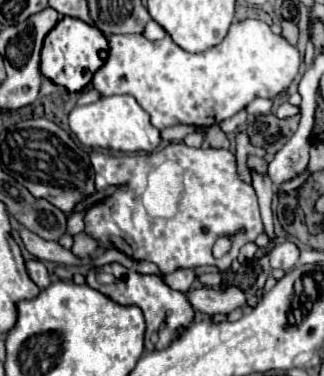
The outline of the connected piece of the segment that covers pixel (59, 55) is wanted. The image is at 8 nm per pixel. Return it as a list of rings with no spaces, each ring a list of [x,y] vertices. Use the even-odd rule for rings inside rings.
[[[64,16],[54,26],[54,30],[50,30],[50,34],[46,34],[44,38],[42,56],[40,56],[40,72],[46,78],[50,78],[54,84],[60,84],[70,92],[80,92],[92,80],[92,74],[104,64],[106,52],[108,52],[108,40],[98,28],[88,26],[86,22],[78,18]]]

